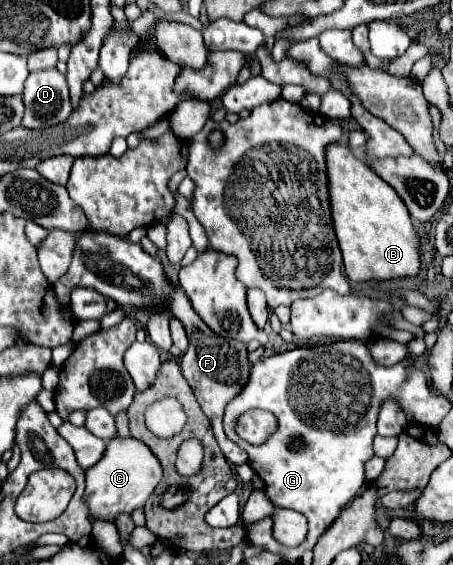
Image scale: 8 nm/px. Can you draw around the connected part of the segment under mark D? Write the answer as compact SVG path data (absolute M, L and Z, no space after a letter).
M57 68L35 70L25 82L25 128L45 128L61 124L73 112L65 74Z

